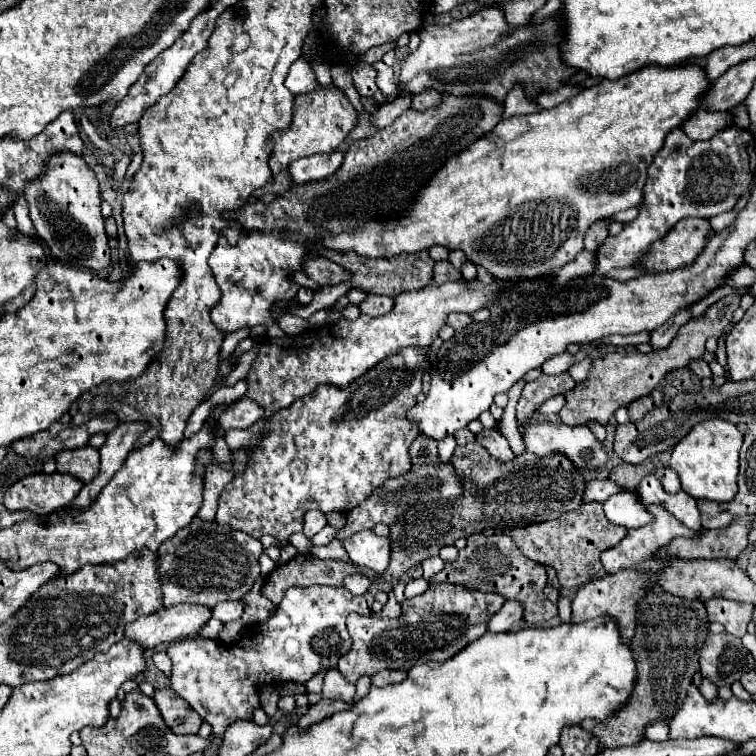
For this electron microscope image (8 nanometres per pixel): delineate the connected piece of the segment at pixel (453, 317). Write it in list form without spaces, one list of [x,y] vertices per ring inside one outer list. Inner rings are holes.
[[[451,313],[451,315],[447,317],[447,325],[451,325],[455,331],[467,327],[469,323],[473,323],[473,319],[471,319],[471,315],[467,315],[467,313]]]

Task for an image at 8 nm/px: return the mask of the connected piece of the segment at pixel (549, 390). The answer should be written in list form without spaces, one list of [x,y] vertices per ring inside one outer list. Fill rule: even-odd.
[[[569,373],[541,375],[539,379],[529,381],[523,387],[521,399],[517,403],[517,419],[519,419],[519,423],[525,423],[535,413],[535,409],[541,403],[545,403],[549,397],[567,393],[573,385],[575,385],[575,381],[569,377]]]

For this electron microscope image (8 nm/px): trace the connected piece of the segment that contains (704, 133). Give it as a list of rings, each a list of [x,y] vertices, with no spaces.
[[[699,109],[691,119],[687,119],[681,125],[681,129],[693,141],[707,141],[715,133],[723,131],[723,127],[729,127],[731,123],[733,123],[733,117],[727,111],[705,111],[705,109]]]

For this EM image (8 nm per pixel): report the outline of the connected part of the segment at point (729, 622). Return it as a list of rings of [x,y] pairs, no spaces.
[[[709,599],[705,603],[707,619],[721,623],[731,635],[743,637],[747,633],[747,623],[753,619],[753,605],[741,603],[741,601],[729,601],[729,599]]]

